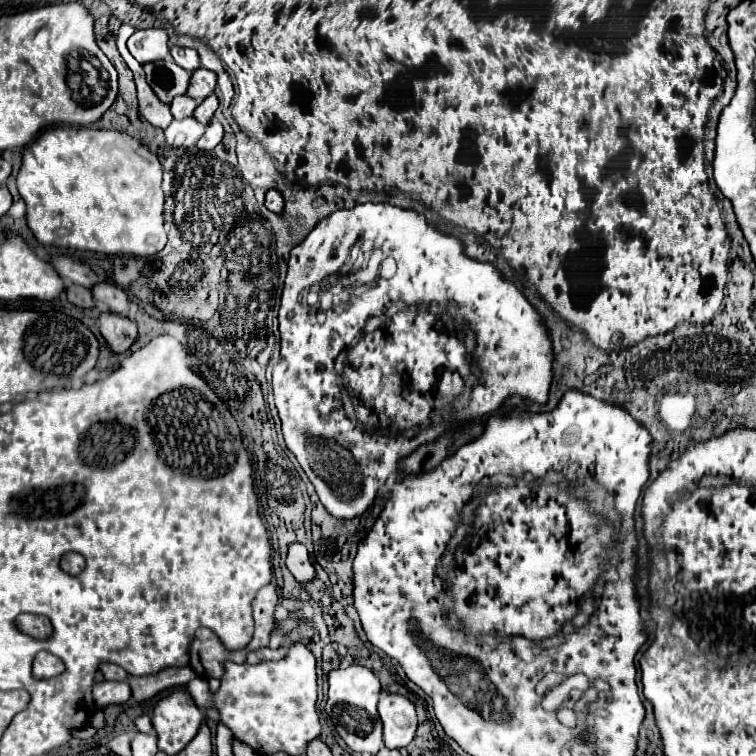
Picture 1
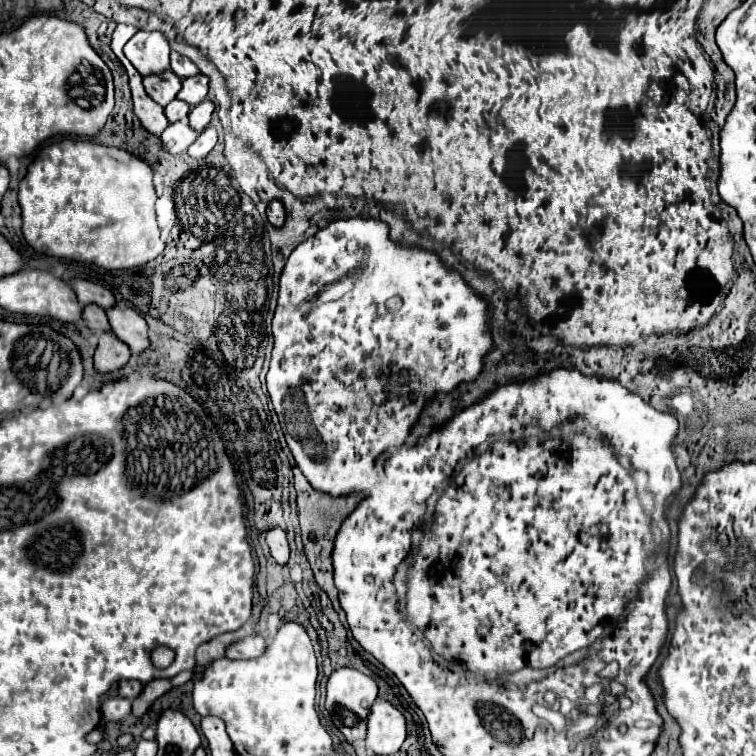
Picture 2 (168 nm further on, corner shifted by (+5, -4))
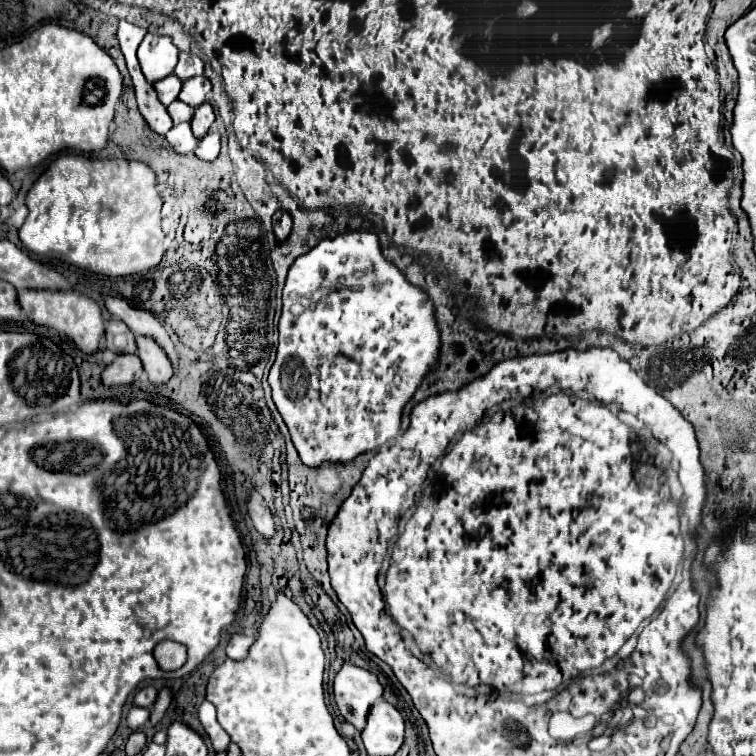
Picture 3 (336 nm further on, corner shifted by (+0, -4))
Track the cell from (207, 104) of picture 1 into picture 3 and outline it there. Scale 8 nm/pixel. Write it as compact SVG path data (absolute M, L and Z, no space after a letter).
M205 102L205 104L197 106L197 108L195 108L195 116L193 116L193 120L191 120L193 134L195 134L197 138L205 136L205 134L207 134L207 130L211 128L213 120L215 120L215 112L213 112L213 106L211 106L209 102Z

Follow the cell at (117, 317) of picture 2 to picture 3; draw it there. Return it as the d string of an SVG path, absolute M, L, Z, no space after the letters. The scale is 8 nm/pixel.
M135 336L135 344L137 344L137 356L143 362L145 376L153 384L165 384L173 376L173 366L165 350L151 336Z

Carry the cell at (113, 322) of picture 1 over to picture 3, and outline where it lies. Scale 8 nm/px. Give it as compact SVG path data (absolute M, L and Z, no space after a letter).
M117 354L115 360L103 368L101 378L105 386L119 386L139 380L141 374L143 374L143 364L137 354Z

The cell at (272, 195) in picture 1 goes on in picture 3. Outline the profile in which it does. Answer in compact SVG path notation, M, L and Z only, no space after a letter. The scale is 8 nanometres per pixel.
M277 210L273 214L273 232L277 236L277 240L285 240L291 232L291 214L287 210Z

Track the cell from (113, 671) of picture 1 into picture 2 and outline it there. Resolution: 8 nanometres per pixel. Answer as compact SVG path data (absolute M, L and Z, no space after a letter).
M124 680L124 682L120 682L118 694L120 694L122 698L134 700L134 698L142 692L142 688L144 688L144 684L142 684L142 682L138 682L138 680Z

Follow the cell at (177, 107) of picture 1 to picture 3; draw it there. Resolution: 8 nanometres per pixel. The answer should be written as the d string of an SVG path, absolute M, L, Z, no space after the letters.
M175 100L173 104L169 104L167 110L169 110L169 116L173 118L173 124L179 124L179 122L193 118L193 108L181 100Z

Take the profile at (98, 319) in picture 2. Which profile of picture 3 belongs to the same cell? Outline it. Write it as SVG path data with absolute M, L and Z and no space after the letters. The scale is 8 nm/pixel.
M111 318L105 324L105 344L113 352L135 352L133 332L117 318Z

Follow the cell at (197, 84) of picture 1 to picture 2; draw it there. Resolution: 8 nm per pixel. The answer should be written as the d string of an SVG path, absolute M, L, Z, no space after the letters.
M196 74L182 80L182 90L178 92L178 98L194 108L202 100L206 100L206 94L208 94L208 78L204 74Z

